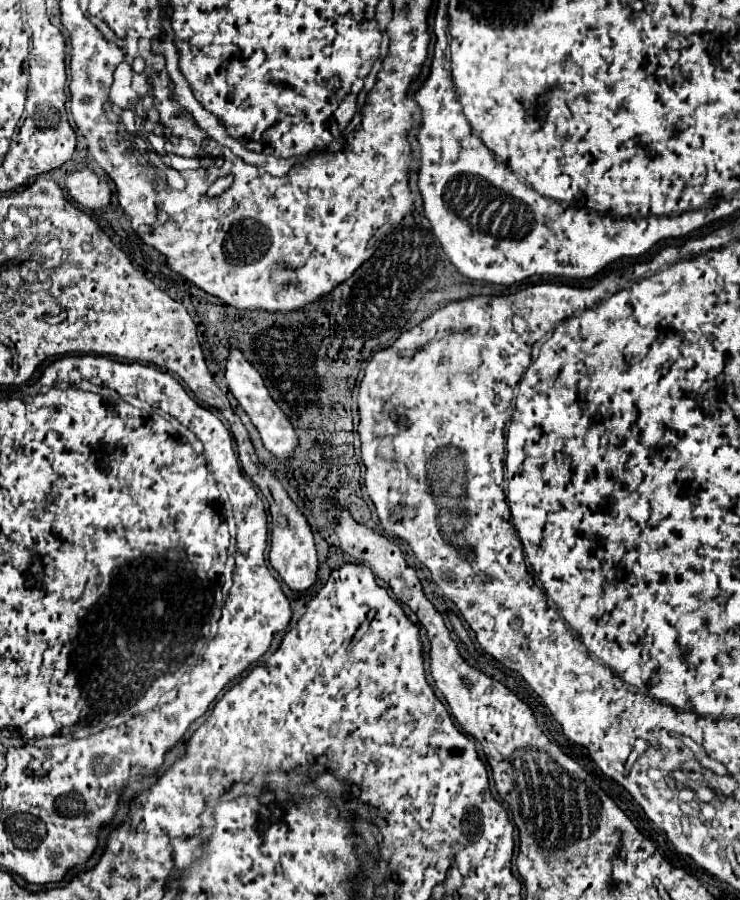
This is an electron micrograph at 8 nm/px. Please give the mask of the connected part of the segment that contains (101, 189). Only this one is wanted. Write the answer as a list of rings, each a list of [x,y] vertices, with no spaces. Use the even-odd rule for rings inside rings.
[[[91,169],[73,171],[67,177],[69,195],[87,209],[100,209],[109,204],[111,189],[105,181],[97,179]]]

